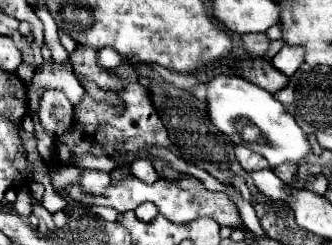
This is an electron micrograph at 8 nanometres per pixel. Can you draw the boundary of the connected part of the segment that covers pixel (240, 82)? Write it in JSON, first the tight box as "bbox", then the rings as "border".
{"bbox":[207,74,311,168],"border":[[[221,74],[207,82],[207,114],[219,132],[229,136],[235,144],[243,144],[265,156],[273,168],[283,162],[299,164],[311,152],[307,136],[285,106],[279,104],[273,94],[239,76]]]}

